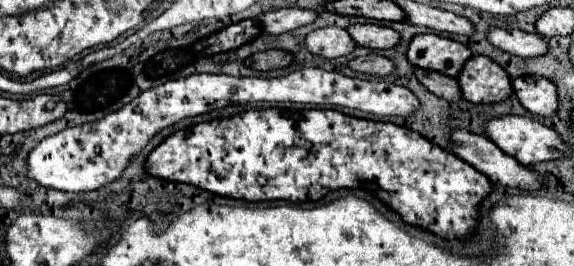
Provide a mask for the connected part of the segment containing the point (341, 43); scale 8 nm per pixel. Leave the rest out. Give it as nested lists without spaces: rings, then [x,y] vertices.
[[[323,27],[323,29],[317,29],[317,31],[307,35],[305,45],[307,45],[307,49],[311,53],[323,55],[327,59],[349,55],[357,47],[357,43],[347,33],[347,29],[341,29],[341,27]]]

